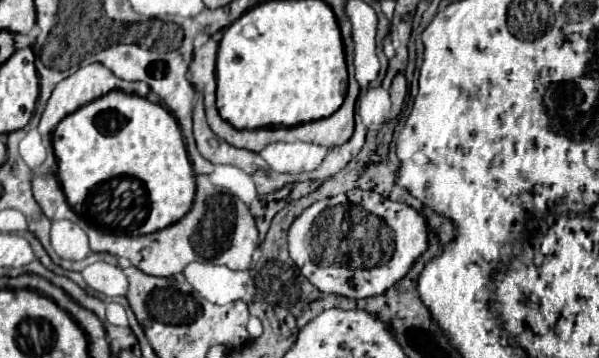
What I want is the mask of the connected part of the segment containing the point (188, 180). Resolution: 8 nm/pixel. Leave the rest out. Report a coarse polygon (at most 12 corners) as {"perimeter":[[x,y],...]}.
{"perimeter":[[110,91],[52,145],[98,231],[182,219],[196,177],[180,125]]}

